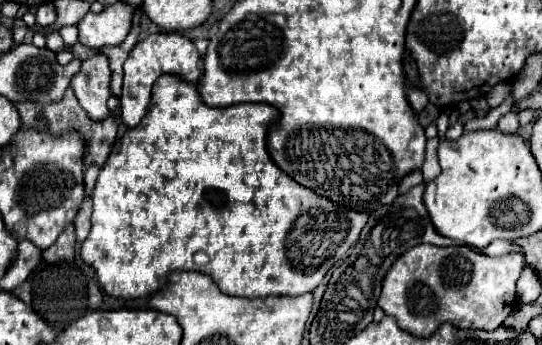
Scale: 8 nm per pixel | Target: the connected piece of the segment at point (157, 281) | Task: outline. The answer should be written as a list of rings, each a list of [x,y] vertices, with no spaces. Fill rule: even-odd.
[[[163,74],[157,84],[153,86],[151,102],[147,108],[147,114],[139,122],[137,128],[127,130],[113,146],[113,152],[107,160],[107,164],[101,168],[97,186],[93,192],[93,214],[91,214],[91,232],[81,244],[81,258],[91,264],[97,272],[97,278],[103,286],[103,290],[121,300],[135,300],[143,296],[151,296],[153,292],[161,290],[165,284],[165,276],[173,270],[201,270],[215,280],[221,292],[227,292],[231,296],[243,296],[243,298],[263,298],[263,296],[301,296],[307,292],[313,292],[327,270],[345,256],[345,252],[355,246],[359,232],[367,224],[369,214],[343,208],[339,204],[331,204],[331,200],[323,196],[315,196],[315,192],[303,188],[301,184],[295,184],[291,176],[287,176],[267,154],[267,128],[277,118],[277,110],[263,102],[247,102],[247,104],[231,104],[225,108],[211,108],[203,104],[197,88],[193,84],[187,84],[185,80]]]

